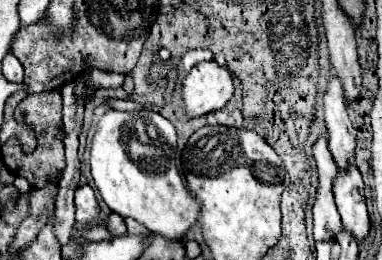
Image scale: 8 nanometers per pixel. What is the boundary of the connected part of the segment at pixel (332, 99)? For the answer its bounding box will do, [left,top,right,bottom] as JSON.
[324,75,356,167]

